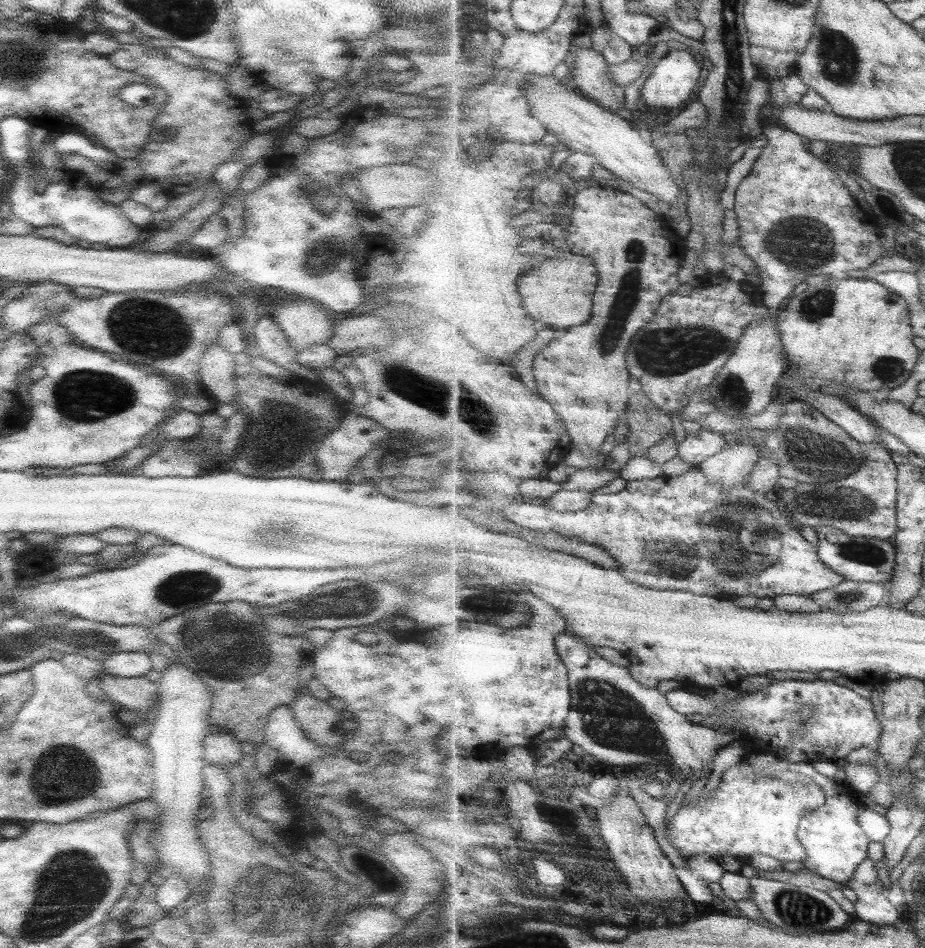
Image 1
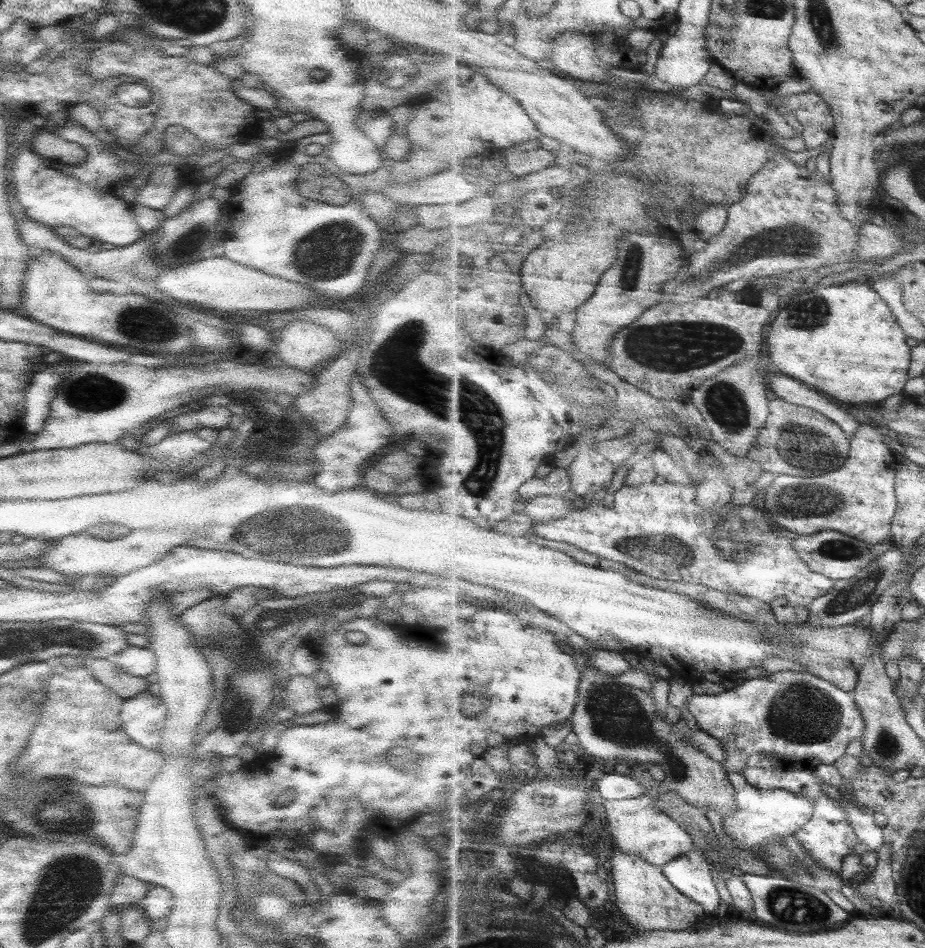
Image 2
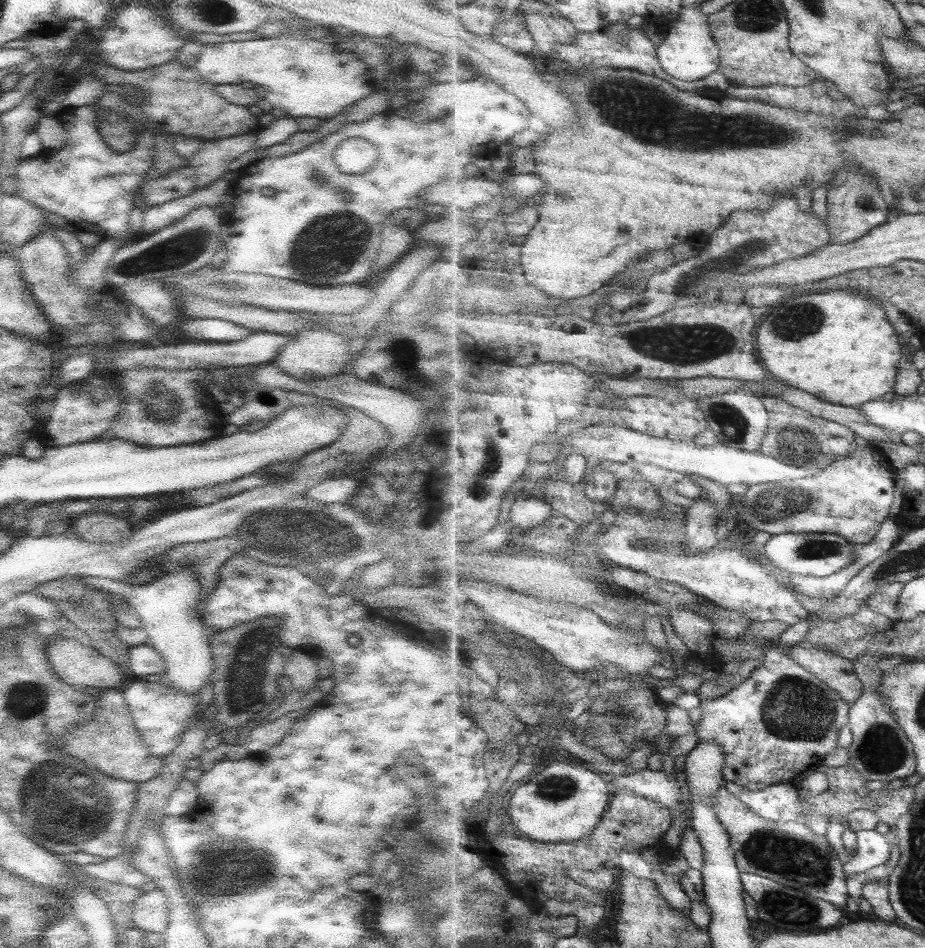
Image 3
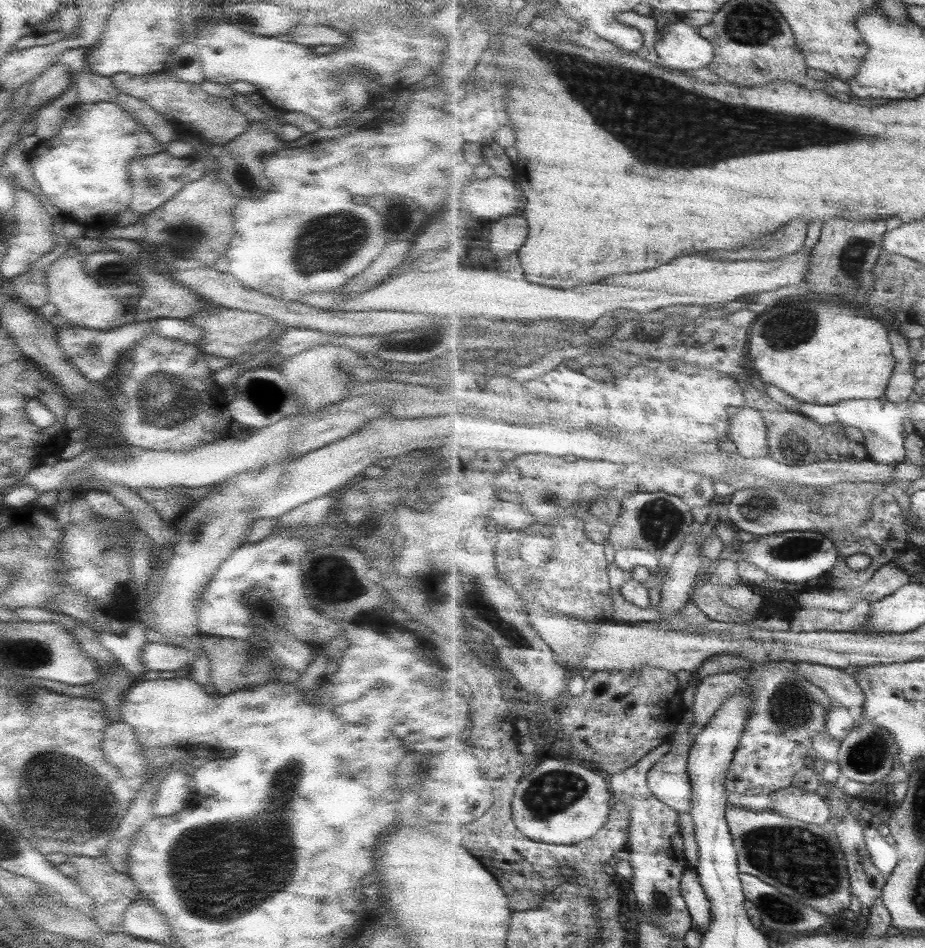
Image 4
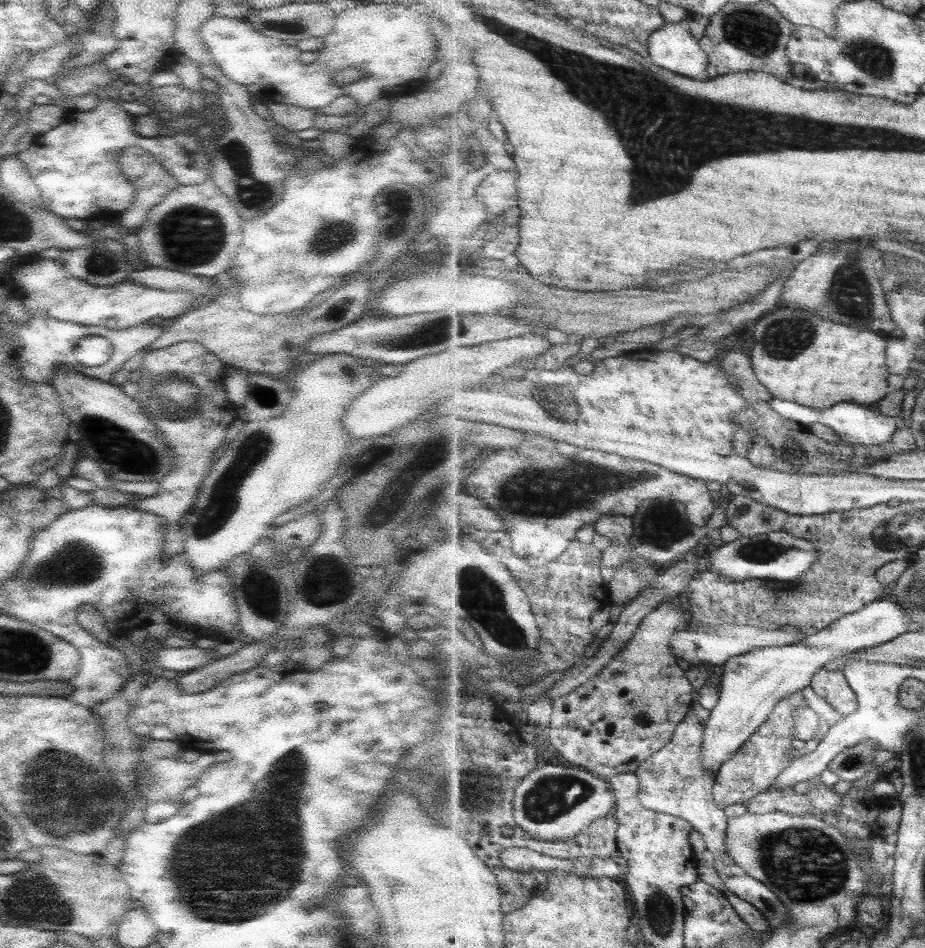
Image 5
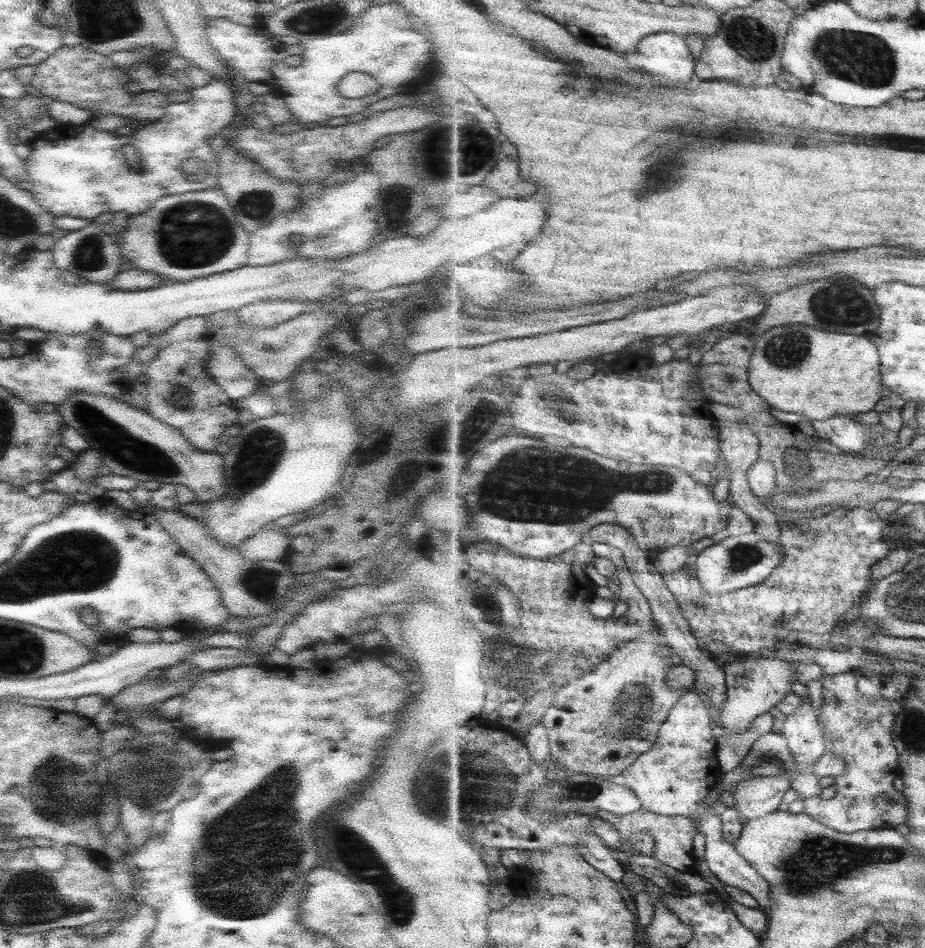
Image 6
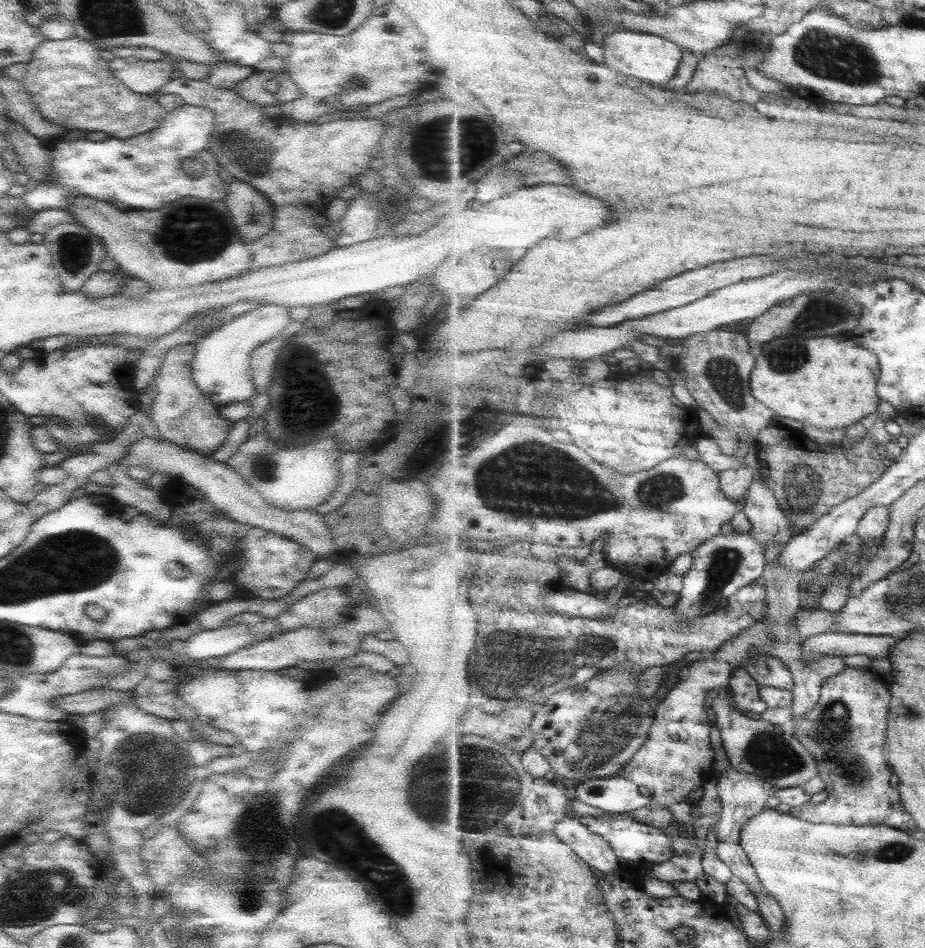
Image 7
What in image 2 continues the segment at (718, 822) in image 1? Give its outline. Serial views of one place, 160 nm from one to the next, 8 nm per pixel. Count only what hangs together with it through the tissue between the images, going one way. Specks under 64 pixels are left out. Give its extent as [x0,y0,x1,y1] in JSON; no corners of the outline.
[603,773,814,868]

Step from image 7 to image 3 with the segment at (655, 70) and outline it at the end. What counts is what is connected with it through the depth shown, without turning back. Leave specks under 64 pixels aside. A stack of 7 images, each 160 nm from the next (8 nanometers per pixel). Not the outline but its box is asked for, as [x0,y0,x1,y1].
[658,7,720,80]

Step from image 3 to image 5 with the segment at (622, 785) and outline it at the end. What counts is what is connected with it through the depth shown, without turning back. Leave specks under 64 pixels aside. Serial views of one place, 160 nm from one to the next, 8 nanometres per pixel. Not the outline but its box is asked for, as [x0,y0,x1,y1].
[635,712,745,879]

